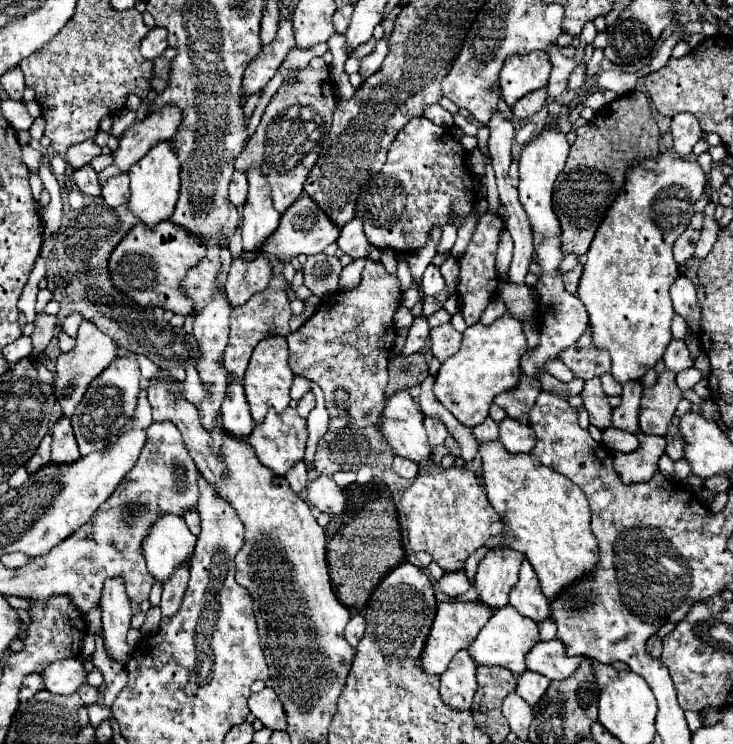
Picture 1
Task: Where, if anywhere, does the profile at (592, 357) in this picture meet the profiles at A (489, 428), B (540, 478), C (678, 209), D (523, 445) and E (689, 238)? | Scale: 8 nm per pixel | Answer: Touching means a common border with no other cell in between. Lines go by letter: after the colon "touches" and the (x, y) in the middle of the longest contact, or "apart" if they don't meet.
A: apart
B: apart
C: touches (600, 349)
D: apart
E: apart

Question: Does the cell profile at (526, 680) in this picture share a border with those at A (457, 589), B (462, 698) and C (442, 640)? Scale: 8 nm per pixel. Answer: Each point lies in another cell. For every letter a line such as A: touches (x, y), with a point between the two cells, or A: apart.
A: apart
B: apart
C: apart

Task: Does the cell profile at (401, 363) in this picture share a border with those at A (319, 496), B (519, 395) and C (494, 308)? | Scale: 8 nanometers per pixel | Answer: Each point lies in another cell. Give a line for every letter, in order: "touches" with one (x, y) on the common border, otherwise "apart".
A: apart
B: apart
C: apart

